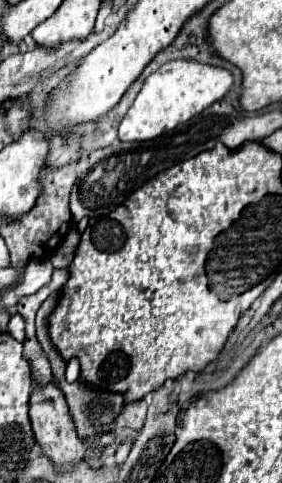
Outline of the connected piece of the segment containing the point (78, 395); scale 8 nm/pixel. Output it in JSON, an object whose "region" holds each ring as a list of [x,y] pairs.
{"region":[[[56,293],[48,297],[48,301],[44,301],[42,309],[38,311],[36,315],[36,329],[38,329],[38,341],[44,349],[44,353],[48,355],[50,359],[50,365],[52,365],[52,373],[54,373],[54,381],[56,385],[64,391],[64,397],[68,401],[68,407],[70,407],[70,413],[72,413],[72,419],[76,423],[76,431],[82,439],[86,439],[88,443],[94,443],[100,435],[108,433],[110,431],[110,425],[112,421],[118,417],[118,413],[122,411],[124,403],[122,403],[122,395],[116,395],[116,393],[106,393],[106,391],[96,391],[96,389],[90,389],[90,387],[84,387],[80,381],[76,383],[66,383],[64,379],[64,361],[60,361],[62,357],[58,357],[56,349],[52,349],[52,343],[50,343],[50,337],[48,337],[48,331],[46,331],[46,323],[48,323],[48,315],[52,313],[54,305],[56,305]]]}

